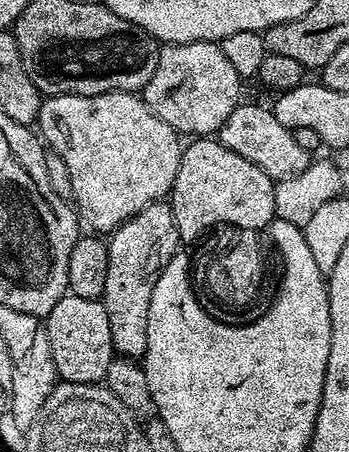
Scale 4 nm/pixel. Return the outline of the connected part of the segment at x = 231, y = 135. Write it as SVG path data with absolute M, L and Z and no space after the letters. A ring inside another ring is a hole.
M240 102L233 114L229 114L229 118L225 118L225 122L219 127L217 139L229 150L233 150L233 154L249 158L253 166L265 170L265 174L269 174L276 182L301 174L301 170L308 168L313 159L312 153L299 145L294 131L281 126L270 107L262 108L259 104Z

